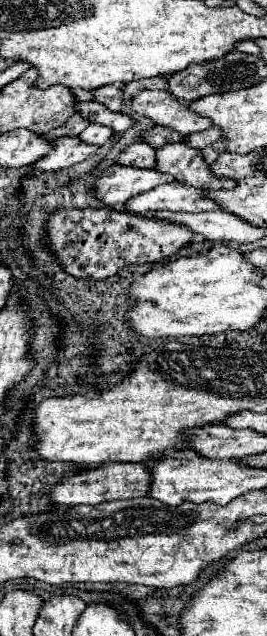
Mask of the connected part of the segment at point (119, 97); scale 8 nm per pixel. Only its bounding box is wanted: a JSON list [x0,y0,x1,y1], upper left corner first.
[93,84,123,112]

